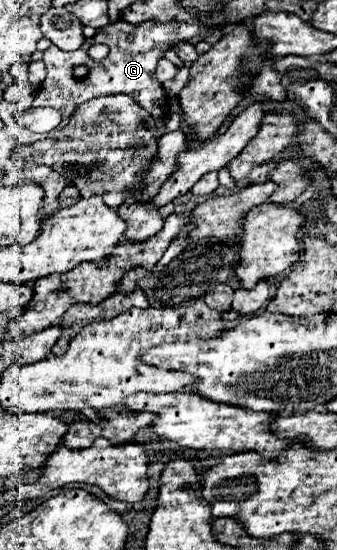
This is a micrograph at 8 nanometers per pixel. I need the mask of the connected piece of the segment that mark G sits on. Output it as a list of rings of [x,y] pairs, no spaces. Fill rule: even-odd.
[[[118,20],[108,28],[108,32],[98,32],[94,38],[85,40],[82,48],[78,48],[76,52],[62,52],[52,44],[44,50],[42,60],[46,64],[48,74],[46,74],[46,80],[42,82],[42,86],[40,86],[32,102],[32,108],[44,106],[58,108],[60,114],[62,114],[62,124],[57,128],[60,130],[68,124],[68,116],[74,112],[74,108],[80,106],[82,102],[90,100],[92,96],[126,92],[146,112],[160,118],[156,120],[156,126],[158,126],[158,131],[162,135],[165,133],[165,120],[161,118],[164,118],[162,110],[164,110],[164,104],[166,104],[166,94],[162,90],[162,84],[156,80],[156,64],[158,64],[160,58],[164,58],[166,50],[174,48],[180,40],[188,40],[188,38],[200,34],[200,32],[202,32],[202,26],[186,24],[186,22],[178,22],[178,20],[170,20],[170,22],[148,20],[148,22],[142,22],[142,24],[128,24],[124,20]],[[128,32],[136,32],[136,38],[134,38],[132,44],[126,44]],[[94,43],[110,46],[110,54],[102,62],[94,62],[94,60],[88,58],[88,48]],[[82,64],[88,68],[88,74],[84,78],[76,78],[74,68],[82,66]]]

